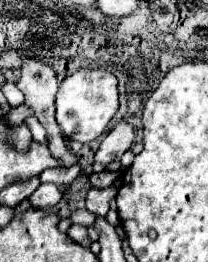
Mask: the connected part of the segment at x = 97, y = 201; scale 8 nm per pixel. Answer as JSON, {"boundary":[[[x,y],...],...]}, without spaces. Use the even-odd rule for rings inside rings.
{"boundary":[[[119,183],[111,185],[111,187],[105,187],[105,189],[91,187],[89,193],[87,193],[87,211],[105,217],[107,211],[109,211],[109,203],[117,195],[117,187],[119,187]]]}

